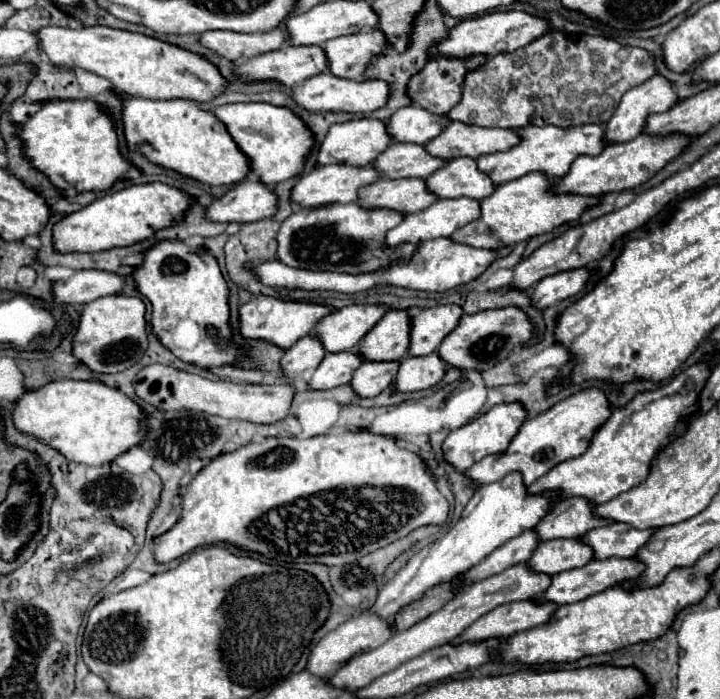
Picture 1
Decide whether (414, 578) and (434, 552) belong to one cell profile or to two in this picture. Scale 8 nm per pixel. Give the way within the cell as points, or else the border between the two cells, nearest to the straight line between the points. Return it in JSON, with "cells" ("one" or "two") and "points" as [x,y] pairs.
{"cells":"one","points":[[416,579]]}

